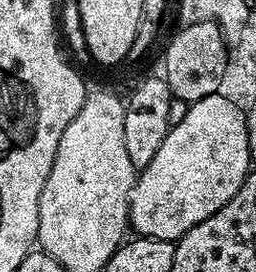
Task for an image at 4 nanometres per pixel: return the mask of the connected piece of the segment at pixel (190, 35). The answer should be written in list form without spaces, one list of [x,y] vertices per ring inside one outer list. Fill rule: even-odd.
[[[210,20],[188,24],[179,29],[166,48],[166,72],[164,71],[166,84],[177,99],[179,96],[180,99],[186,100],[185,102],[193,102],[205,96],[215,95],[228,59],[228,41],[222,29]]]

